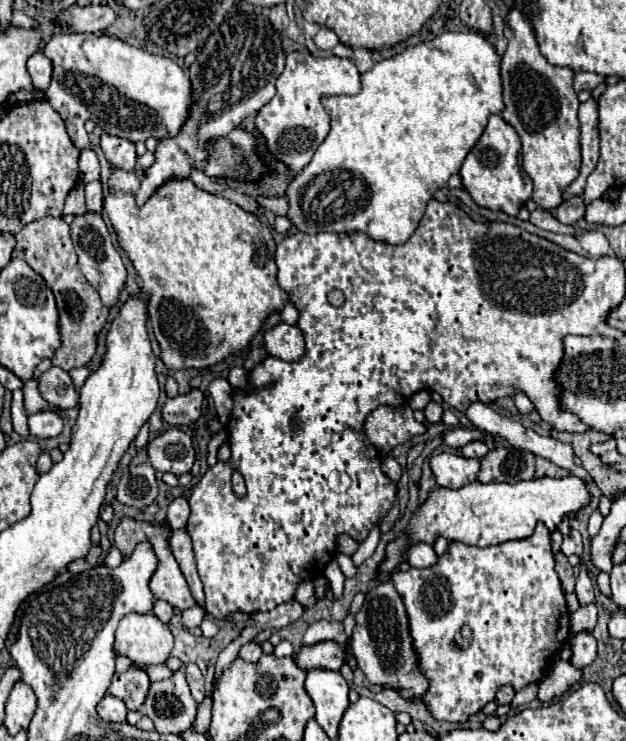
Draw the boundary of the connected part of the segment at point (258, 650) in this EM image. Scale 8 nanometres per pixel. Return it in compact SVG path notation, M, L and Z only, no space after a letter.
M250 641L248 645L242 645L242 649L240 649L240 657L244 661L258 661L260 655L262 655L262 647L260 647L260 643L254 643L254 641Z

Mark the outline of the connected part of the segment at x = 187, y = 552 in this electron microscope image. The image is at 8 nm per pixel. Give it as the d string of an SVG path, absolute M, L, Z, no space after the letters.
M178 529L178 531L172 531L172 537L170 537L170 547L172 547L172 553L180 565L180 571L184 573L186 581L188 581L188 587L192 589L192 595L194 599L198 601L198 605L202 605L204 601L204 593L202 593L202 581L196 573L196 563L194 563L194 553L192 553L192 541L188 537L188 533L184 529Z

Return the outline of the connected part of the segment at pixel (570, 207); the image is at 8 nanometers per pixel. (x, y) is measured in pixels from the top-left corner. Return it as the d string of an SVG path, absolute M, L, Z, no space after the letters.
M576 195L574 199L564 201L564 203L558 205L558 209L556 209L556 219L558 219L560 223L574 225L574 223L580 221L580 217L584 217L584 211L586 211L586 207L584 207L582 199Z

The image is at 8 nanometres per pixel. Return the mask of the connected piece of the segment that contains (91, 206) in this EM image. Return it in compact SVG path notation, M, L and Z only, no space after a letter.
M92 181L86 185L86 209L92 213L102 213L102 185Z

